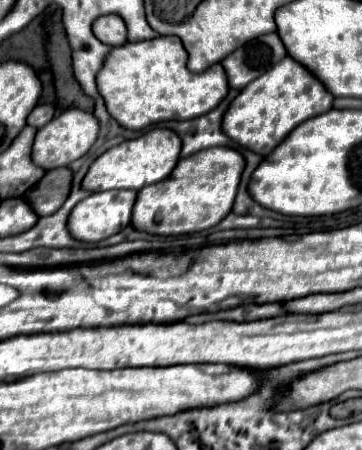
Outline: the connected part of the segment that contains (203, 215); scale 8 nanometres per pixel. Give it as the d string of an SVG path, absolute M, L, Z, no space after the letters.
M218 146L180 158L176 168L158 184L138 190L132 208L132 228L158 236L180 236L216 226L232 210L234 196L244 170L244 158L234 148Z

